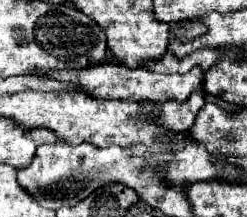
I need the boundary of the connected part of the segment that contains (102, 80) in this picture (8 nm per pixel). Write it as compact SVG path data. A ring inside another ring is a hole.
M100 63L96 67L86 67L86 69L66 69L66 71L54 71L50 75L52 79L76 83L84 87L84 91L92 97L98 99L124 99L124 101L140 101L148 99L154 103L166 103L166 101L178 101L184 103L192 95L192 91L204 87L204 71L200 67L192 67L184 75L162 75L154 71L146 71L144 67L138 69L128 69L118 63Z

